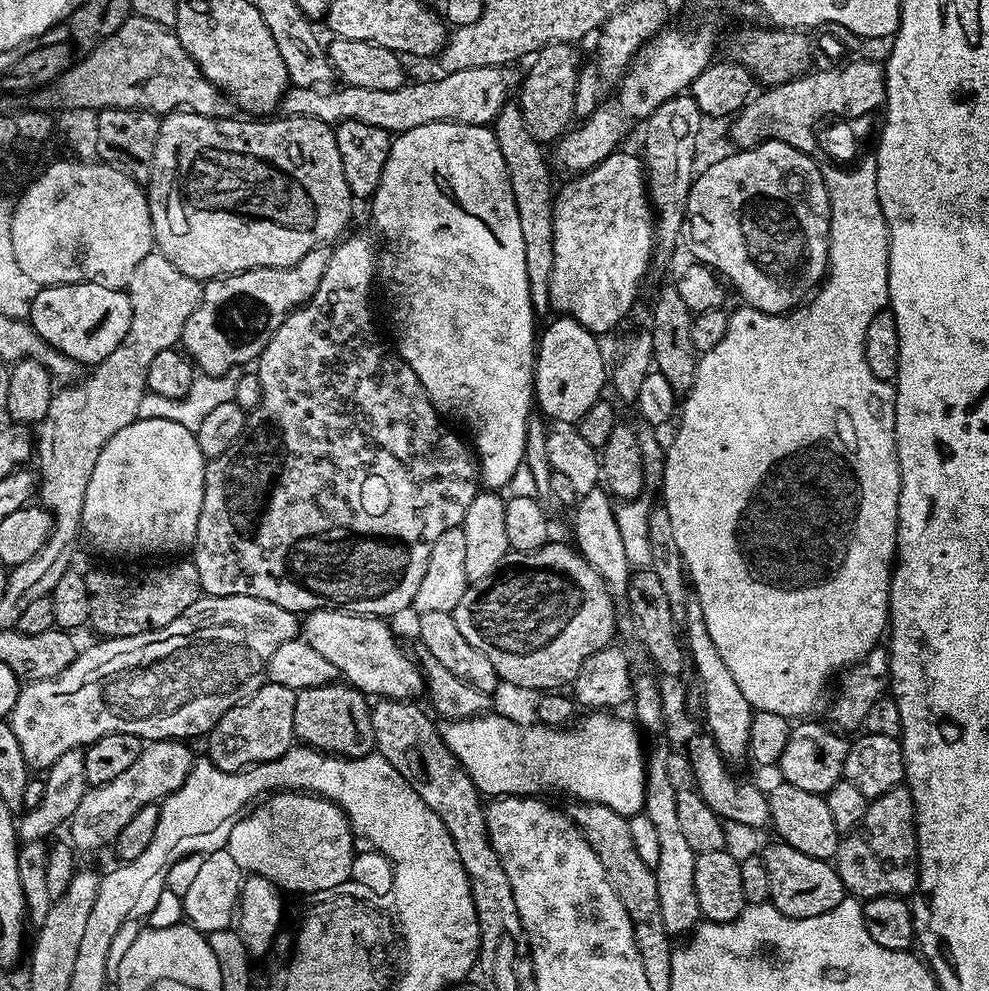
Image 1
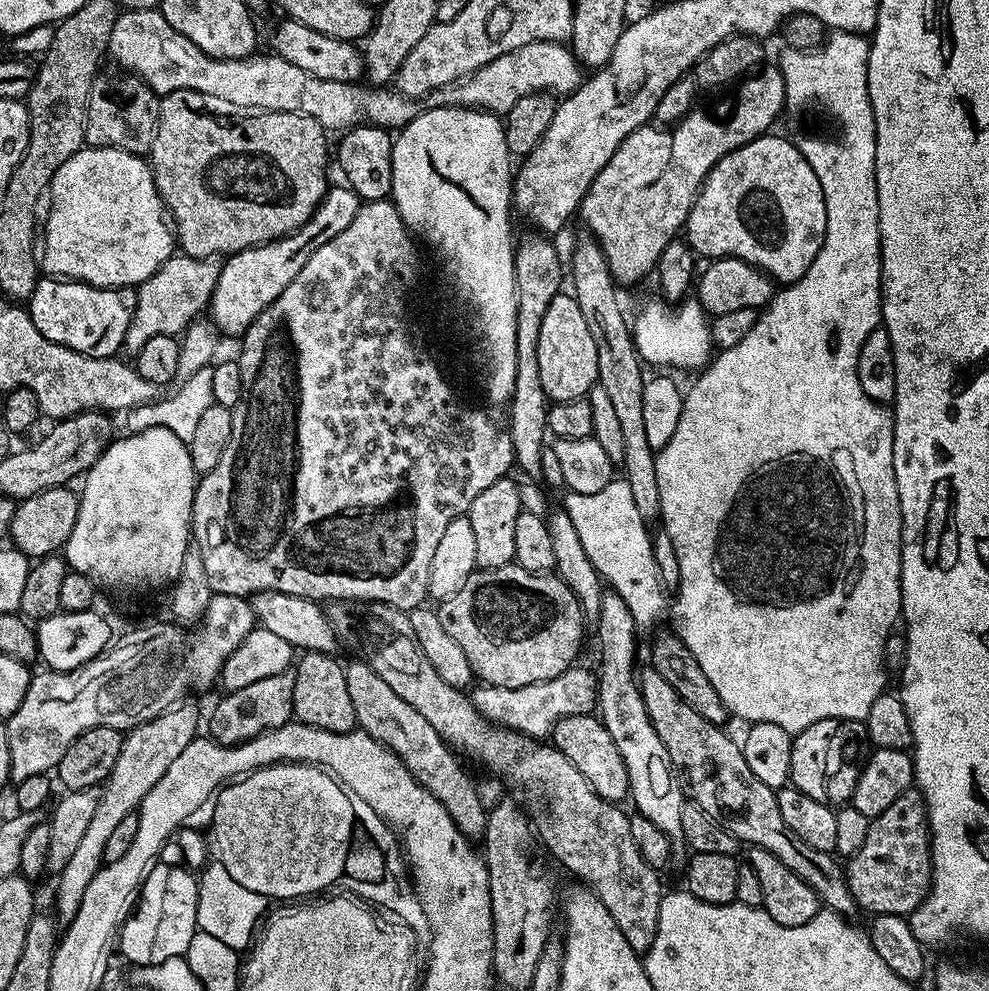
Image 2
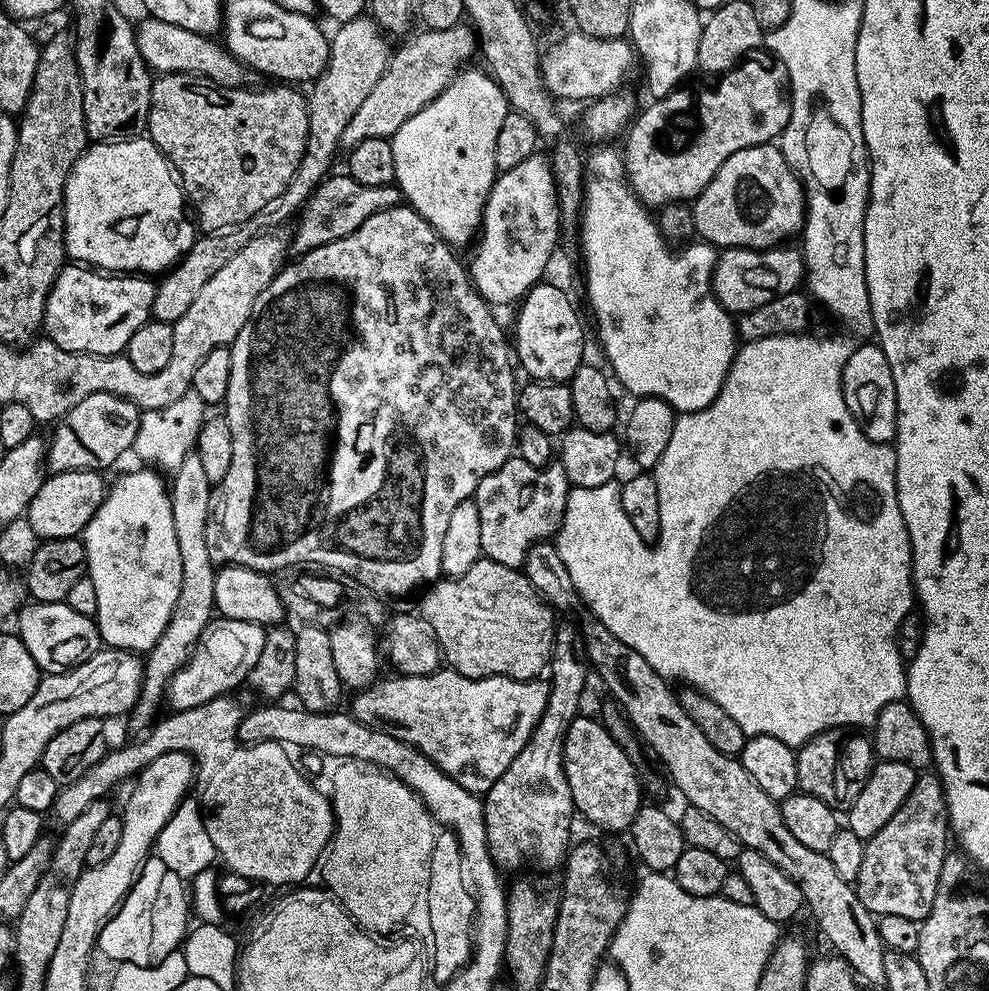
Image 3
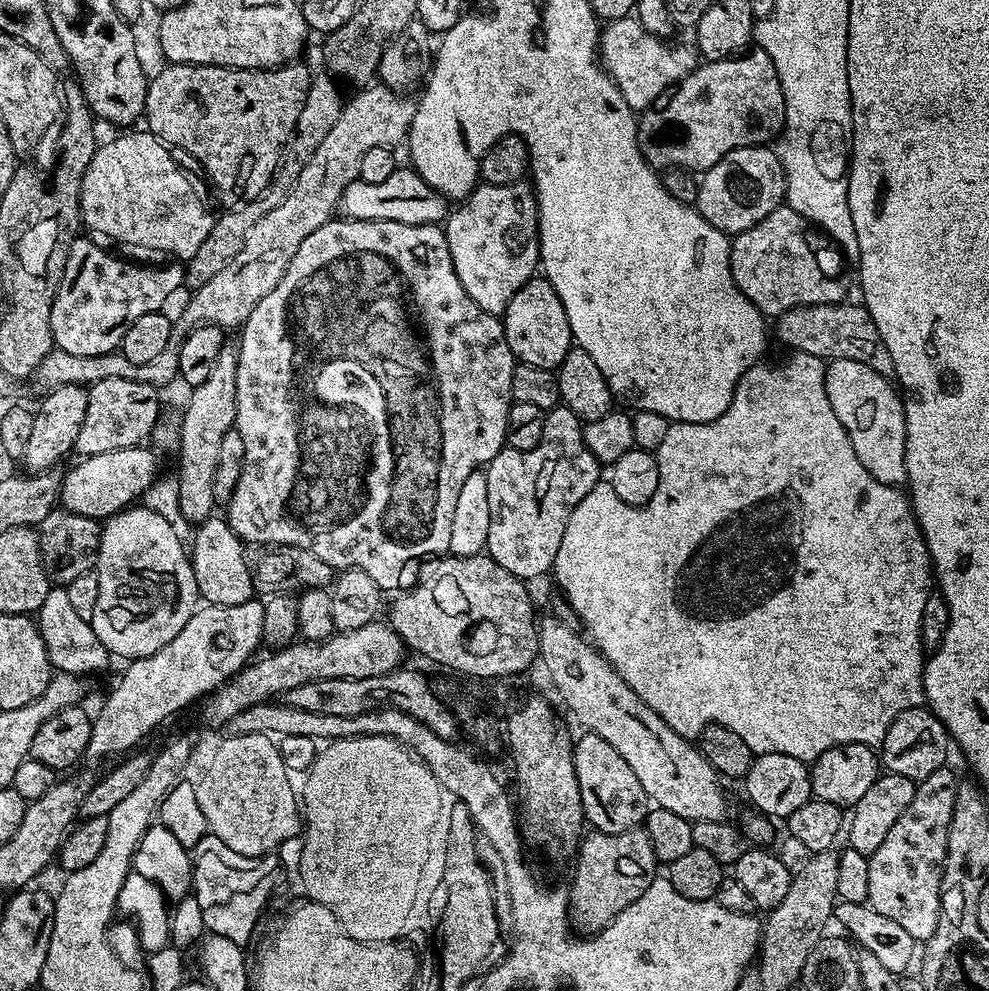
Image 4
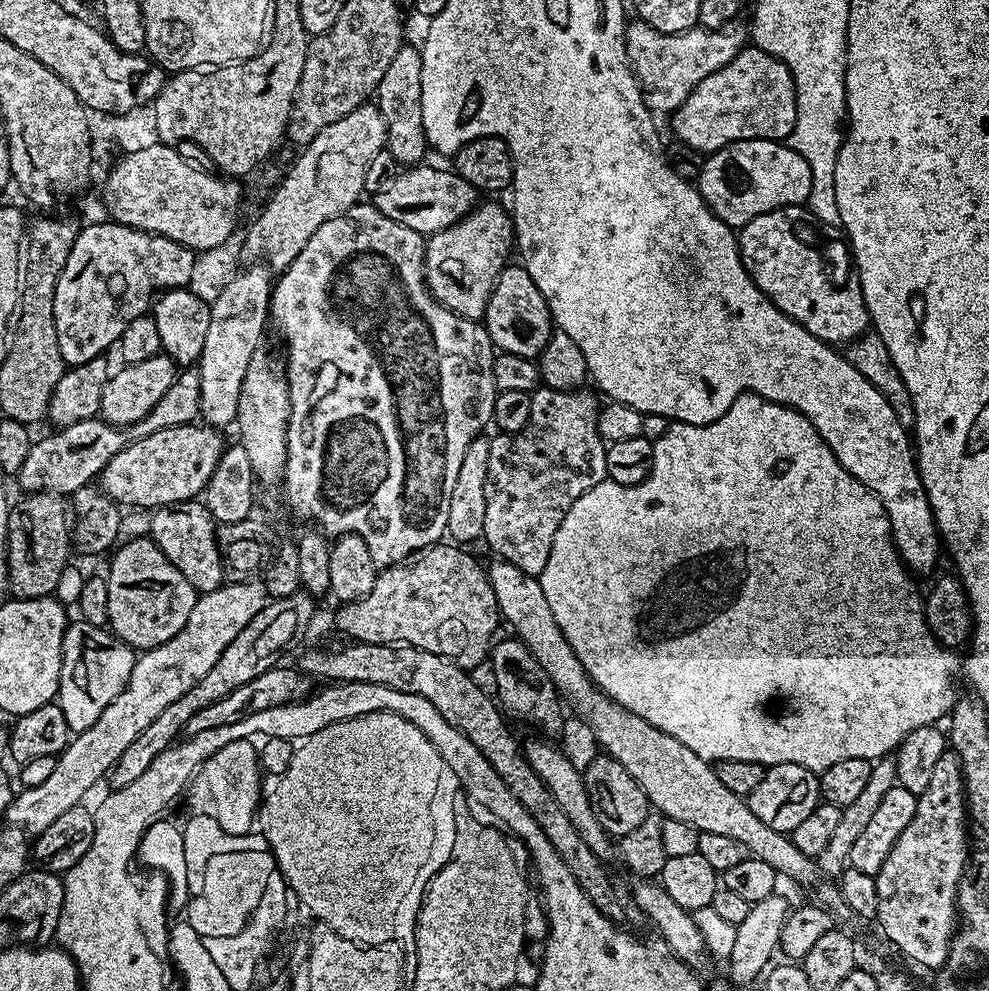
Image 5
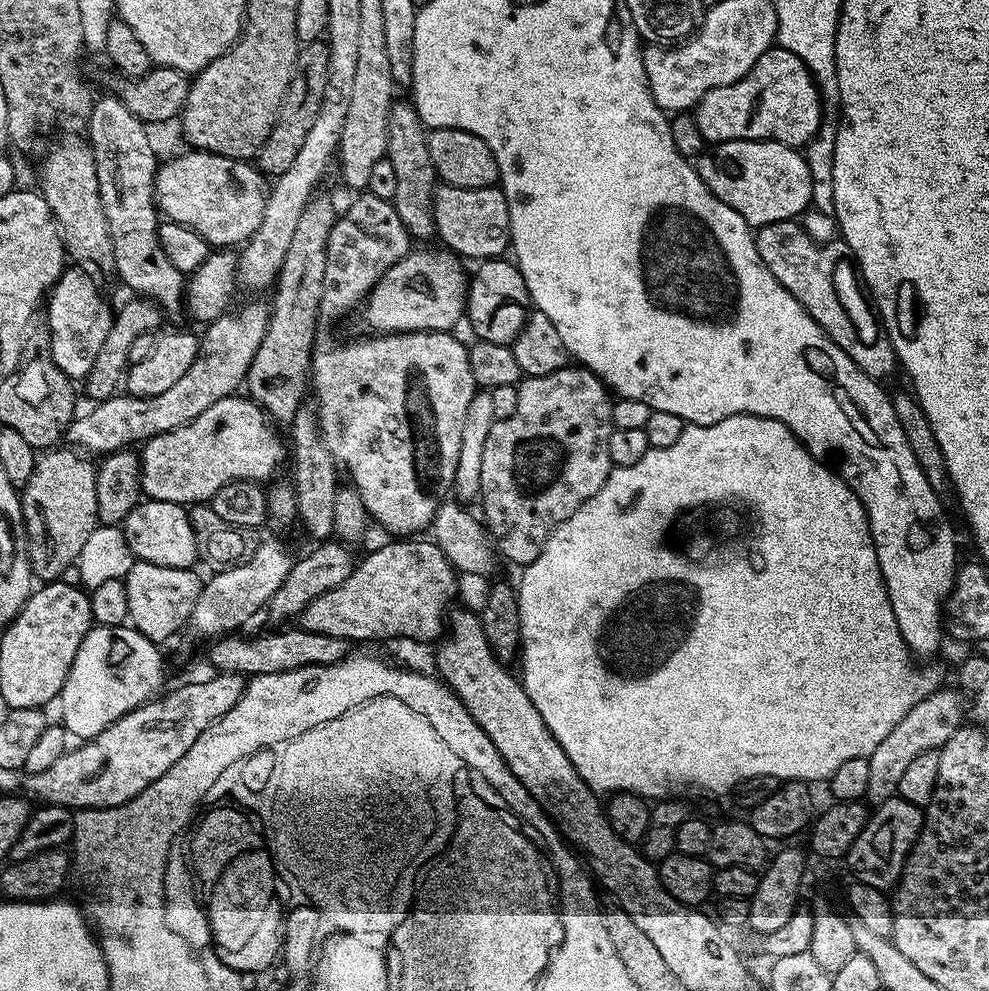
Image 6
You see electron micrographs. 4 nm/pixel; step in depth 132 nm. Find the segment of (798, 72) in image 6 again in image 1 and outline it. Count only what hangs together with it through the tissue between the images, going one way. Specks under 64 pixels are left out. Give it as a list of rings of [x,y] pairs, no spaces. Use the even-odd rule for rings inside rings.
[[[624,151],[612,152],[590,171],[573,175],[572,181],[554,196],[554,274],[550,276],[550,308],[553,313],[574,318],[593,334],[614,331],[631,314],[656,248],[654,209],[648,199],[644,165],[639,155],[631,156]]]

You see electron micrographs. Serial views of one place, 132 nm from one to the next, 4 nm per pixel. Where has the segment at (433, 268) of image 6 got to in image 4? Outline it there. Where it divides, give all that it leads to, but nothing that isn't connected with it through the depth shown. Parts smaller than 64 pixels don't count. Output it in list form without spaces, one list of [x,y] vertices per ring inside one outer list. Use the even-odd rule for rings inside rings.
[[[528,182],[518,184],[485,184],[477,183],[477,188],[467,193],[465,199],[459,201],[447,213],[443,225],[444,237],[450,250],[450,258],[454,262],[454,270],[458,274],[458,282],[466,289],[466,294],[482,306],[490,314],[500,316],[506,310],[510,298],[527,280],[537,275],[540,268],[540,231],[538,230],[538,214],[536,213],[536,194],[533,185]]]

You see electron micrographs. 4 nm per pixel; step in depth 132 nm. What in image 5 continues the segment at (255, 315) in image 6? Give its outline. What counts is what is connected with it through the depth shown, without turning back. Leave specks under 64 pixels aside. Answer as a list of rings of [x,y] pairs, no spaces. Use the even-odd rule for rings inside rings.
[[[184,370],[162,394],[158,406],[146,414],[138,422],[127,428],[118,428],[115,424],[107,424],[102,418],[93,418],[74,422],[65,428],[56,428],[53,436],[37,439],[30,446],[30,454],[26,454],[26,462],[18,474],[21,493],[50,492],[61,498],[71,497],[74,490],[93,483],[100,472],[123,448],[133,440],[150,438],[150,434],[158,434],[158,430],[170,430],[174,426],[191,424],[200,416],[200,374],[196,370]]]

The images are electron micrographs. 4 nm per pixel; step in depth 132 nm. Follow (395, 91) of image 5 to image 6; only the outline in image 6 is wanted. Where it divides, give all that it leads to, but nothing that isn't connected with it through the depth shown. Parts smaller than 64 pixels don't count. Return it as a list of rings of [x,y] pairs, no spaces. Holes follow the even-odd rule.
[[[397,99],[393,103],[388,119],[386,158],[394,165],[394,183],[398,186],[398,190],[394,190],[394,198],[391,202],[396,208],[398,218],[402,218],[402,226],[406,226],[409,237],[413,241],[428,240],[436,236],[434,198],[438,187],[438,177],[434,170],[434,162],[430,158],[429,129],[416,113],[415,103],[405,100]]]

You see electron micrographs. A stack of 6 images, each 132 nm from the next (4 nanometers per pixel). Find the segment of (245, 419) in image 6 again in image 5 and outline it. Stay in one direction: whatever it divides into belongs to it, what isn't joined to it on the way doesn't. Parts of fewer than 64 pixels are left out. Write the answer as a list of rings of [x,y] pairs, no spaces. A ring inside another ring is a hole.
[[[193,422],[170,430],[158,430],[158,434],[150,434],[150,438],[133,440],[106,462],[98,477],[99,487],[121,506],[149,510],[195,500],[207,488],[224,453],[226,440],[220,436],[223,435],[217,429]]]

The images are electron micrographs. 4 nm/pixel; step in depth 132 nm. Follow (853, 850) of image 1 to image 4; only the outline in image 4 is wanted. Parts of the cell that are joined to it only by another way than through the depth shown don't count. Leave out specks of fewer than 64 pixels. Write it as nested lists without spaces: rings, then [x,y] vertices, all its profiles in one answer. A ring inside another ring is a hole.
[[[945,766],[934,770],[927,778],[922,778],[914,790],[914,802],[902,810],[902,815],[894,826],[890,826],[890,834],[882,846],[873,856],[868,857],[870,866],[870,890],[868,891],[868,904],[882,914],[884,920],[893,920],[910,934],[914,942],[927,942],[938,926],[940,913],[940,883],[944,880],[944,859],[948,849],[948,827],[954,806],[954,794],[958,783],[958,776],[951,772],[951,767]]]

